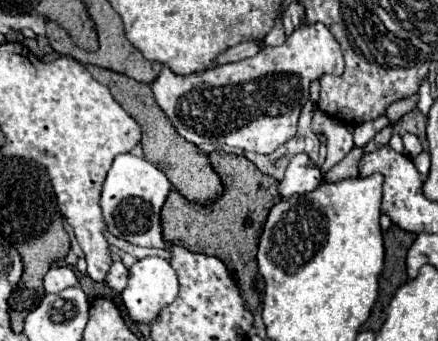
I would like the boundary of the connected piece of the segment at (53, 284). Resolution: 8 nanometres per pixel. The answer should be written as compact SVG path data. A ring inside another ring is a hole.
M53 266L47 270L45 278L43 278L43 288L45 292L61 292L69 286L77 284L77 276L73 272L73 268L69 266Z

